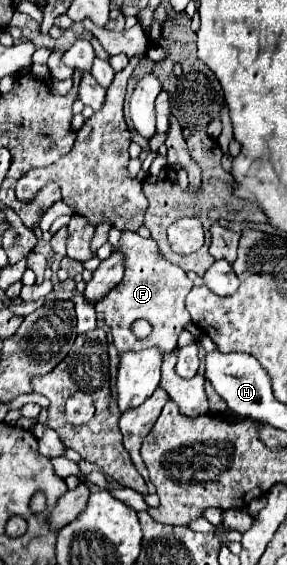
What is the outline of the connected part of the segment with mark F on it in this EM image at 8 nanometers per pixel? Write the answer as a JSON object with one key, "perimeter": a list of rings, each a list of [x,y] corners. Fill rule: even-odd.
{"perimeter":[[[123,231],[117,245],[113,245],[113,251],[119,251],[123,255],[125,275],[123,281],[109,291],[107,299],[99,301],[95,305],[97,313],[103,313],[103,321],[109,325],[113,343],[121,353],[127,351],[141,351],[147,347],[157,347],[161,353],[169,353],[177,347],[177,337],[183,331],[185,323],[189,323],[189,313],[185,309],[185,297],[193,283],[187,279],[187,273],[169,263],[165,257],[161,257],[157,251],[157,243],[153,239],[145,239],[137,233]],[[135,319],[147,319],[153,325],[153,333],[139,341],[135,339],[131,331],[131,323]]]}

